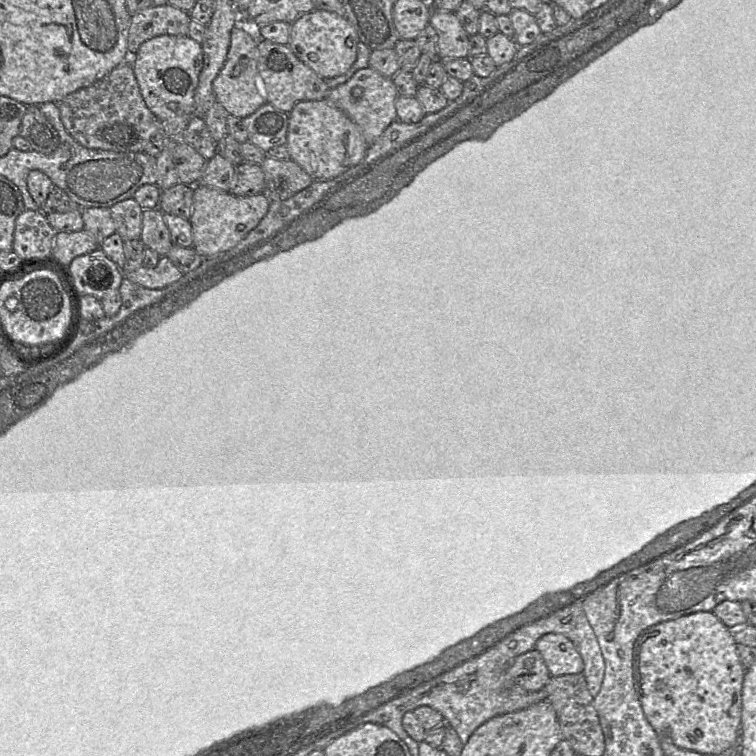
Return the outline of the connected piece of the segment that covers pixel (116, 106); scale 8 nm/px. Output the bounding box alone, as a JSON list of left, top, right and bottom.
[57,61,162,152]

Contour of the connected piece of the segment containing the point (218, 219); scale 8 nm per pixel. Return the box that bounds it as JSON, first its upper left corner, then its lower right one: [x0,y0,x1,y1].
[189,185,269,257]

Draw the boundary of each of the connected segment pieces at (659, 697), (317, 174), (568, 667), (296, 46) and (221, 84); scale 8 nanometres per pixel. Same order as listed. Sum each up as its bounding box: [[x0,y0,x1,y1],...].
[[633,612,746,755],[288,99,369,180],[535,633,583,677],[288,10,359,79],[212,23,266,118]]

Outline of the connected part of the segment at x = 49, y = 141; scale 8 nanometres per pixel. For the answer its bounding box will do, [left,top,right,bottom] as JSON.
[20,105,59,154]

